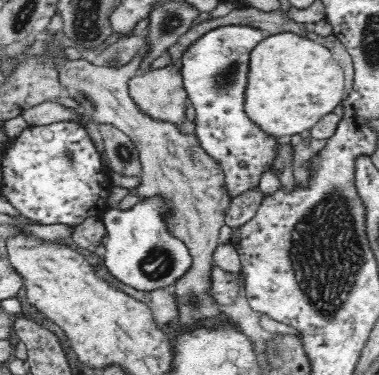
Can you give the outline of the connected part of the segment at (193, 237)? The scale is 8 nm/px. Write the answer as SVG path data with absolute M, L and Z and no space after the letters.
M50 39L48 43L46 43L46 47L44 47L43 50L43 44L39 44L38 46L42 46L42 50L39 51L44 57L50 57L52 59L52 66L57 71L57 78L60 82L60 85L62 87L66 87L66 93L68 93L68 97L70 99L74 99L76 103L80 103L81 111L83 113L86 113L88 115L88 121L86 121L86 125L84 126L86 131L88 131L88 134L90 134L90 137L92 140L95 141L96 148L99 149L102 157L103 157L103 163L104 167L108 167L106 165L106 159L103 153L103 143L101 140L101 134L99 131L99 128L102 125L110 124L113 127L116 127L117 129L120 129L124 134L128 135L130 139L136 144L137 151L139 152L139 160L141 163L141 177L142 181L141 183L135 187L135 188L126 188L121 186L112 186L110 189L109 197L107 199L109 208L117 208L118 203L127 195L135 195L140 201L144 199L144 197L150 197L153 195L162 195L164 199L166 199L166 205L168 205L168 208L171 209L171 217L170 217L170 226L172 232L176 234L180 238L180 240L184 241L184 244L188 246L188 250L190 250L190 253L192 254L192 260L193 265L192 268L184 275L182 278L177 280L173 286L174 292L176 292L176 300L178 300L178 321L180 323L180 327L182 328L191 328L191 325L196 325L200 323L204 323L204 321L208 320L216 320L219 319L219 311L217 311L216 303L215 301L209 296L209 293L207 293L207 287L209 286L209 272L210 269L213 267L213 253L216 247L218 247L219 243L219 231L221 228L226 224L225 223L225 217L226 212L228 209L228 206L230 205L231 199L233 198L230 190L227 188L227 181L226 181L226 174L224 174L224 168L222 168L222 165L220 165L220 162L216 160L212 154L209 154L207 150L204 149L204 146L200 144L200 138L198 138L198 135L194 133L182 133L182 129L178 127L178 125L175 122L170 121L161 121L160 119L156 120L152 116L148 116L146 112L143 111L142 108L136 102L134 99L132 99L132 96L130 96L129 87L128 87L128 80L131 77L140 75L141 69L139 69L140 61L142 61L142 55L146 55L142 49L139 51L139 53L128 63L128 65L120 68L112 68L110 66L105 66L103 64L100 64L99 62L96 62L94 64L90 63L90 61L86 61L86 59L68 59L66 55L64 55L64 49L62 49L62 43L60 43L60 39Z

